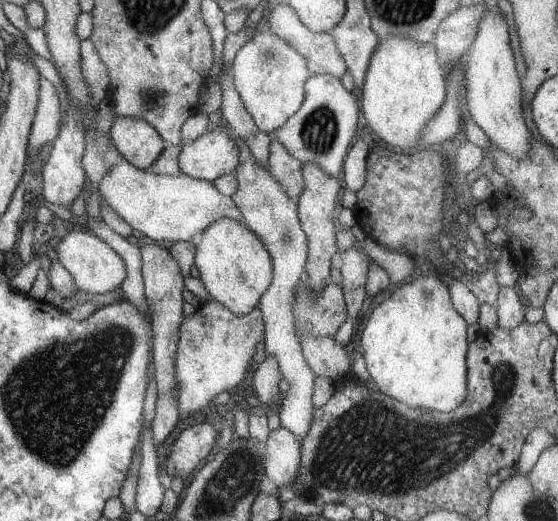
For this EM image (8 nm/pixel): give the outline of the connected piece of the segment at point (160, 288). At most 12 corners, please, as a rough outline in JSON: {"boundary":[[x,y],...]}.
{"boundary":[[157,244],[140,245],[153,332],[153,446],[178,421],[175,350],[183,278]]}

